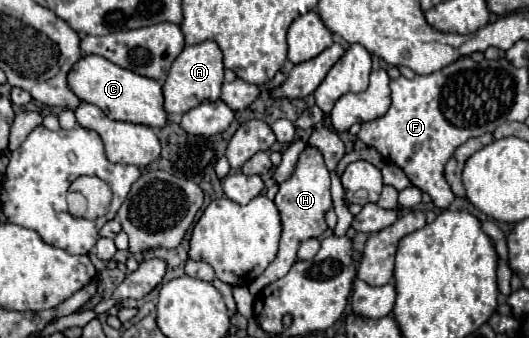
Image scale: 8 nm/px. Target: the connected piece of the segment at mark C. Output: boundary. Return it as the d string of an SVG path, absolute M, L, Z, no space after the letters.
M84 55L68 73L68 85L80 101L100 107L114 121L148 125L154 129L168 125L168 113L164 111L164 95L160 83L134 71L122 69L104 57Z

